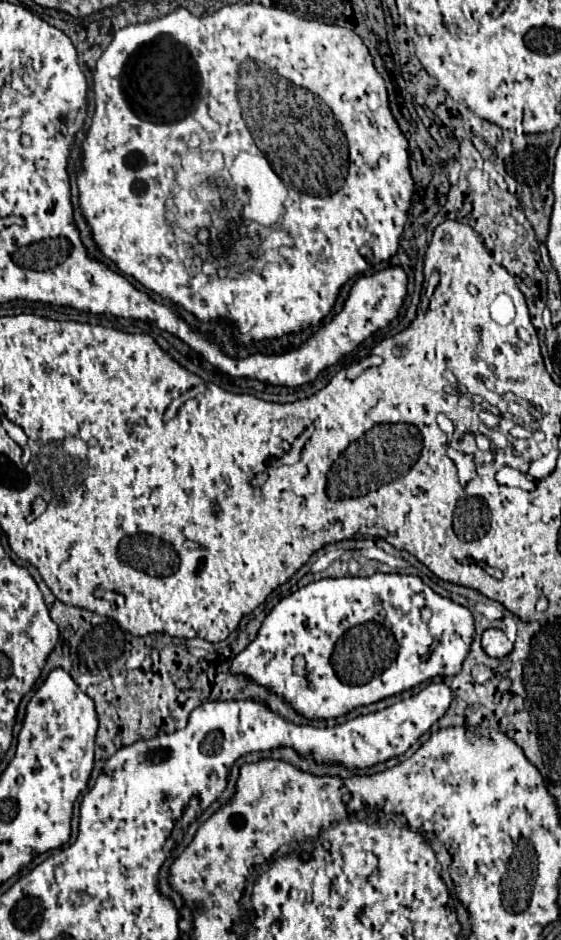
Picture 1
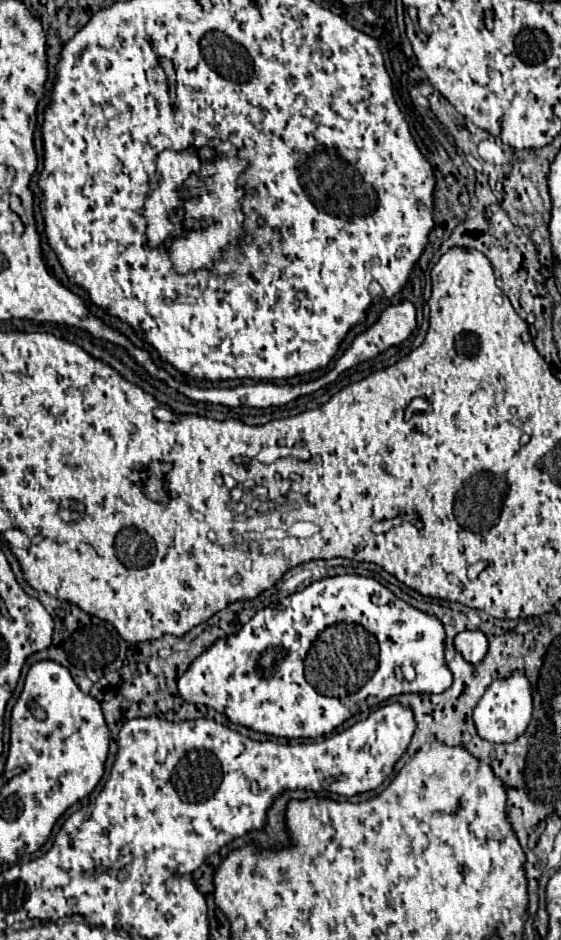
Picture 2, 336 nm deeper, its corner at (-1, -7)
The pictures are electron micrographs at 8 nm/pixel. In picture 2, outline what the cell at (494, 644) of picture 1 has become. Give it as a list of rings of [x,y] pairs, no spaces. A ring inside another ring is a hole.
[[[462,631],[454,637],[454,649],[472,665],[478,665],[486,651],[488,651],[488,639],[482,631]]]

